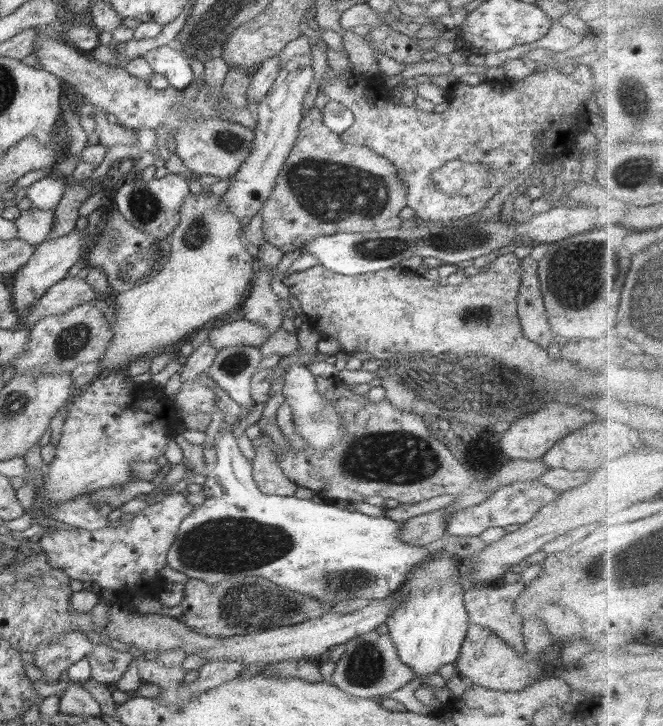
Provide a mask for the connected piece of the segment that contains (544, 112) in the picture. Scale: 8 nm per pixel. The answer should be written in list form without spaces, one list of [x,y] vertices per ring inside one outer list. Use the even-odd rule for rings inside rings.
[[[328,47],[327,63],[337,72],[333,81],[323,84],[319,92],[328,96],[328,100],[340,102],[353,112],[354,123],[343,133],[340,138],[352,145],[360,145],[369,148],[372,152],[387,158],[396,168],[399,177],[406,185],[406,205],[414,210],[414,219],[419,218],[424,224],[442,222],[444,224],[457,220],[471,219],[488,204],[495,194],[519,172],[526,170],[536,156],[536,148],[544,155],[558,155],[572,150],[569,148],[558,148],[554,140],[554,132],[570,134],[578,132],[584,125],[581,119],[581,108],[585,107],[585,100],[594,98],[594,85],[592,80],[586,79],[585,72],[574,74],[562,74],[560,70],[548,67],[542,72],[533,72],[526,78],[511,81],[504,87],[499,88],[488,84],[483,80],[478,85],[466,85],[458,83],[454,88],[454,99],[448,108],[442,113],[434,111],[427,113],[419,110],[416,105],[406,106],[393,101],[388,89],[381,80],[373,80],[372,76],[359,73],[353,69],[352,62],[348,60],[346,51],[338,52]],[[462,159],[468,162],[486,163],[492,168],[492,174],[487,181],[489,184],[479,188],[476,195],[470,197],[454,198],[435,189],[431,181],[431,172],[436,171],[449,160]]]

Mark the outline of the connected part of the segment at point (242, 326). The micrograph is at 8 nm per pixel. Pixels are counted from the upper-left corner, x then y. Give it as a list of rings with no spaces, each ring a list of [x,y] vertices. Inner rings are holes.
[[[244,318],[224,324],[209,332],[209,343],[216,350],[228,346],[260,346],[269,336],[268,331],[261,324],[254,324]]]

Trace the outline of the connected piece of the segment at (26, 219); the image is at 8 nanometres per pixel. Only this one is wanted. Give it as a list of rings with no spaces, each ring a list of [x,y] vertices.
[[[30,207],[30,209],[22,211],[21,216],[13,220],[18,231],[17,238],[32,245],[44,242],[51,233],[54,219],[53,210]]]

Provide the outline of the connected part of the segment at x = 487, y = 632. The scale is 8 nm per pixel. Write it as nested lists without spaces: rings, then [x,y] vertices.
[[[474,623],[468,627],[455,666],[459,676],[472,685],[499,692],[524,691],[536,680],[552,675],[553,671],[552,662],[546,662],[542,654],[519,653],[494,631]]]

